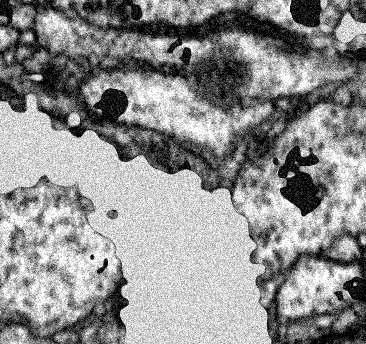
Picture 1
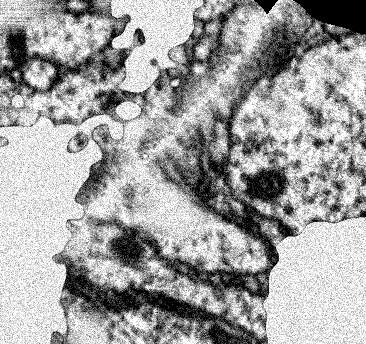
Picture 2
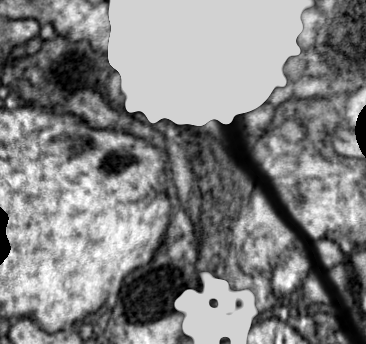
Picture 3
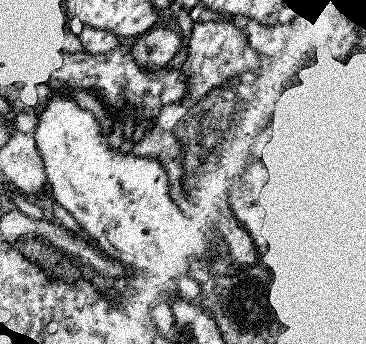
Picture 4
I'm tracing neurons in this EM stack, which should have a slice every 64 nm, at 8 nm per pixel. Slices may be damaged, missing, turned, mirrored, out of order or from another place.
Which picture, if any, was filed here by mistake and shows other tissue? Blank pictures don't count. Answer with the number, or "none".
none

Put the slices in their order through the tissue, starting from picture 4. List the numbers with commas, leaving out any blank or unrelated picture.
4, 3, 2, 1

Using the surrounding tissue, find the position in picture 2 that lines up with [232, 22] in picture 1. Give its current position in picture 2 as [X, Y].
[109, 300]

